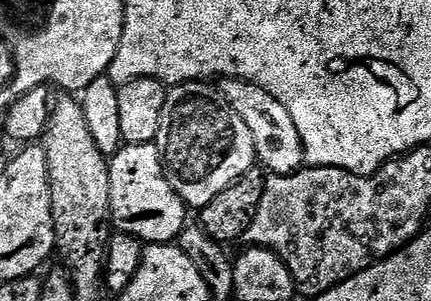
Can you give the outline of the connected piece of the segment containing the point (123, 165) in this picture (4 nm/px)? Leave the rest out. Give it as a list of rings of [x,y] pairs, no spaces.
[[[155,144],[124,145],[120,150],[111,154],[110,164],[110,207],[112,208],[111,224],[119,232],[134,235],[138,240],[150,245],[167,245],[175,242],[184,230],[186,206],[184,200],[170,187],[164,174],[164,164]]]

